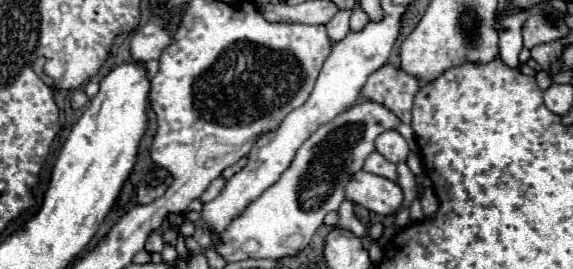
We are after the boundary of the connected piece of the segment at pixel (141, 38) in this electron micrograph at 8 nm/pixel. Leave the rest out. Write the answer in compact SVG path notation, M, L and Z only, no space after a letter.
M151 19L131 37L131 57L135 61L159 61L161 51L169 45L171 39L173 33L165 31L165 25L161 25L159 19Z

